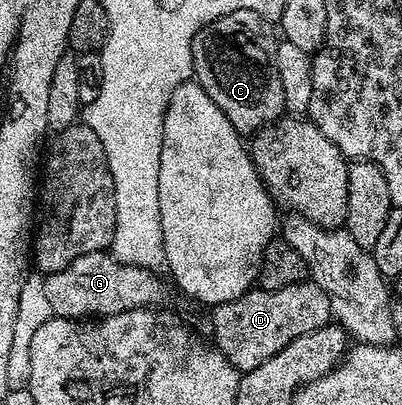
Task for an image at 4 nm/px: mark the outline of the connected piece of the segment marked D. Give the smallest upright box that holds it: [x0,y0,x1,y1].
[211,282,332,374]

